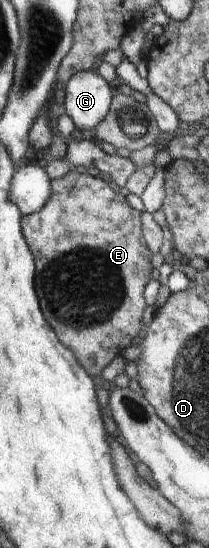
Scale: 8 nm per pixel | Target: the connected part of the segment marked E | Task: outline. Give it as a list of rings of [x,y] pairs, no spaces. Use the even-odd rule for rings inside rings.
[[[76,169],[74,171],[67,170],[62,178],[51,180],[51,195],[49,195],[47,203],[37,213],[23,215],[21,223],[23,223],[25,241],[27,241],[33,257],[35,257],[35,293],[37,293],[37,299],[39,299],[39,305],[41,305],[41,311],[43,311],[47,323],[53,327],[59,341],[75,353],[75,357],[79,359],[79,365],[89,377],[101,375],[103,369],[117,355],[122,355],[123,349],[137,341],[139,331],[142,329],[142,315],[147,306],[143,293],[150,280],[152,251],[147,247],[142,235],[141,212],[129,206],[126,197],[114,191],[110,183],[105,181],[105,178],[102,179],[99,175],[96,177],[85,170]]]

